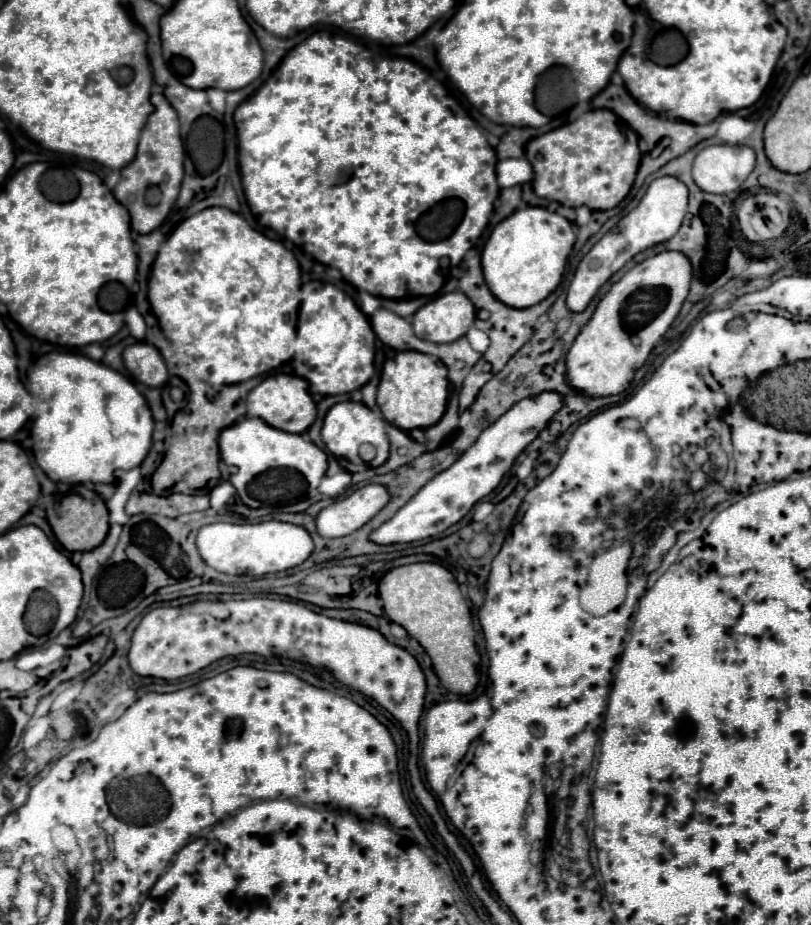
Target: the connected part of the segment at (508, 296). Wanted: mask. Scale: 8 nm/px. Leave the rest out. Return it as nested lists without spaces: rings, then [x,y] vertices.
[[[538,206],[520,208],[492,230],[484,245],[481,265],[486,284],[506,306],[530,308],[560,284],[572,246],[574,230],[564,216]]]

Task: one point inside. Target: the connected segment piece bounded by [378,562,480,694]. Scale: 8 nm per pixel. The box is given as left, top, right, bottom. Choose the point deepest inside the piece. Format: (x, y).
(424, 598)

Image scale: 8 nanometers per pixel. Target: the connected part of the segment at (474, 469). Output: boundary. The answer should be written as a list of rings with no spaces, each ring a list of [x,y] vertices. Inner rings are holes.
[[[558,392],[538,394],[538,398],[522,398],[506,414],[502,414],[494,424],[490,424],[478,440],[444,472],[434,476],[408,504],[404,504],[388,522],[372,532],[370,540],[378,544],[398,544],[414,542],[430,536],[442,534],[448,526],[464,518],[470,508],[484,496],[488,496],[510,470],[518,454],[536,440],[536,436],[548,426],[554,414],[562,408],[564,396]]]

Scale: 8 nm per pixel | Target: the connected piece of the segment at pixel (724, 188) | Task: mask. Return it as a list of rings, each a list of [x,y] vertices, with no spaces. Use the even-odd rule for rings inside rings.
[[[708,146],[694,158],[694,182],[712,194],[734,192],[754,170],[756,154],[750,146]]]

